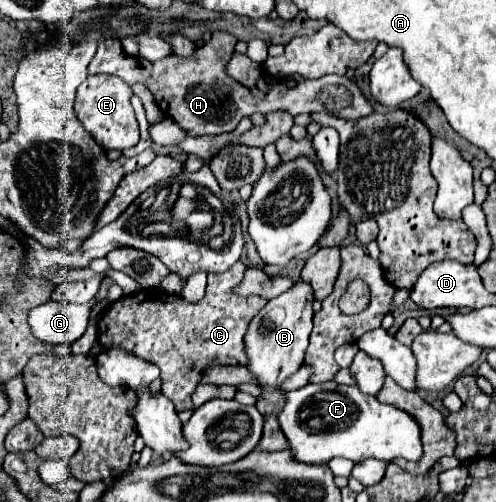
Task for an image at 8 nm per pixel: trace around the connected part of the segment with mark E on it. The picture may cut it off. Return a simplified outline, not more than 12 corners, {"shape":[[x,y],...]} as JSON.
{"shape":[[113,74],[89,76],[75,112],[105,150],[137,144],[133,90]]}

